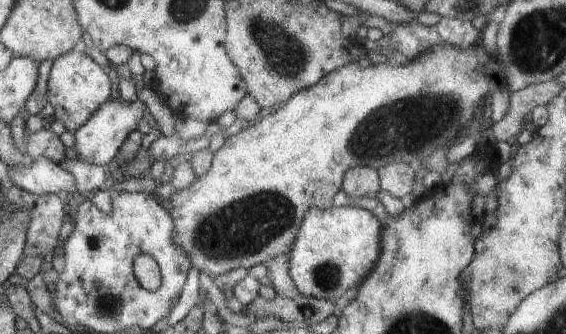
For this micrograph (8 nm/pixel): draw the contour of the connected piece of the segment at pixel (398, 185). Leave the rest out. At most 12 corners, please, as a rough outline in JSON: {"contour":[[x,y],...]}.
{"contour":[[378,169],[380,189],[401,199],[414,193],[415,169]]}

